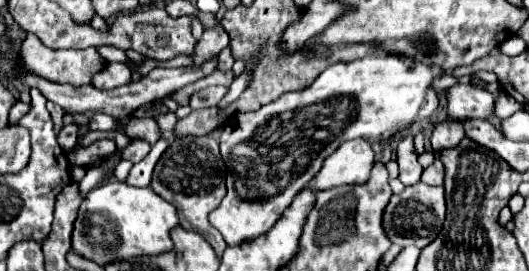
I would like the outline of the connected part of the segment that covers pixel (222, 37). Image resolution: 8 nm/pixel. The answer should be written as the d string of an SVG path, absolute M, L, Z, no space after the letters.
M219 26L214 29L206 29L204 35L198 39L196 43L196 55L194 55L194 63L202 65L204 61L208 61L210 57L218 55L224 47L230 43L230 37L223 27Z

